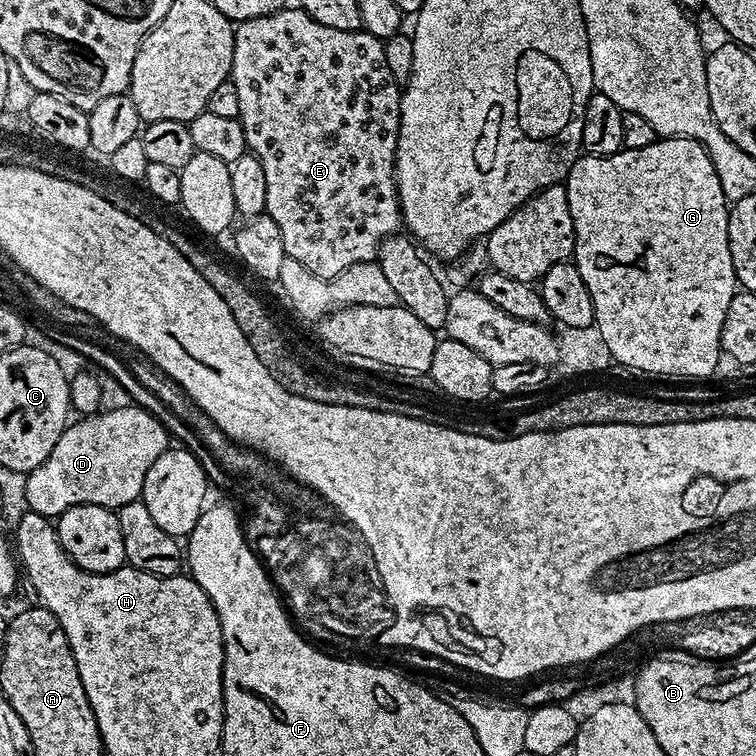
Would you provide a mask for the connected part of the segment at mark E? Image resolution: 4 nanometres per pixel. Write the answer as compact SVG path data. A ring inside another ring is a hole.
M285 6L278 12L271 12L268 16L259 16L258 18L250 18L249 20L239 21L234 28L234 58L232 59L232 75L230 77L234 90L238 90L238 110L240 125L246 134L246 142L248 143L247 151L258 158L258 162L262 162L263 173L266 174L266 202L264 211L266 215L274 222L278 222L278 231L282 233L282 246L284 247L284 255L289 260L298 262L310 274L314 274L323 280L335 280L337 276L341 276L344 271L355 264L367 264L375 261L376 251L380 248L380 240L384 240L387 236L395 234L399 228L402 228L402 217L400 215L400 205L396 194L396 147L398 146L398 130L400 129L400 94L401 85L397 84L394 74L390 74L390 66L386 66L386 54L384 53L384 41L379 40L376 36L371 36L366 31L351 32L350 30L334 30L334 26L322 26L322 22L318 22L314 18L310 18L310 14L306 14L304 9L299 6Z

